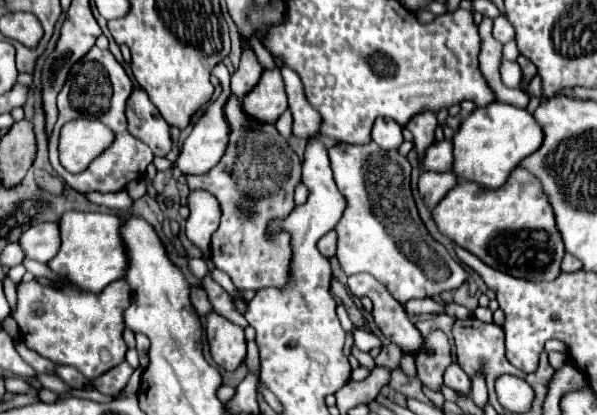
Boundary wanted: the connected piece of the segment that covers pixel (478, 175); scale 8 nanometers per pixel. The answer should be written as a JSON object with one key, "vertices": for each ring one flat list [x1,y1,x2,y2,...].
{"vertices":[[491,102,489,106,475,108,453,136,455,164,453,172,461,180,479,182,485,188,501,188,509,174,519,166,523,158,539,150,543,142,543,130,525,108,517,108,503,102]]}

